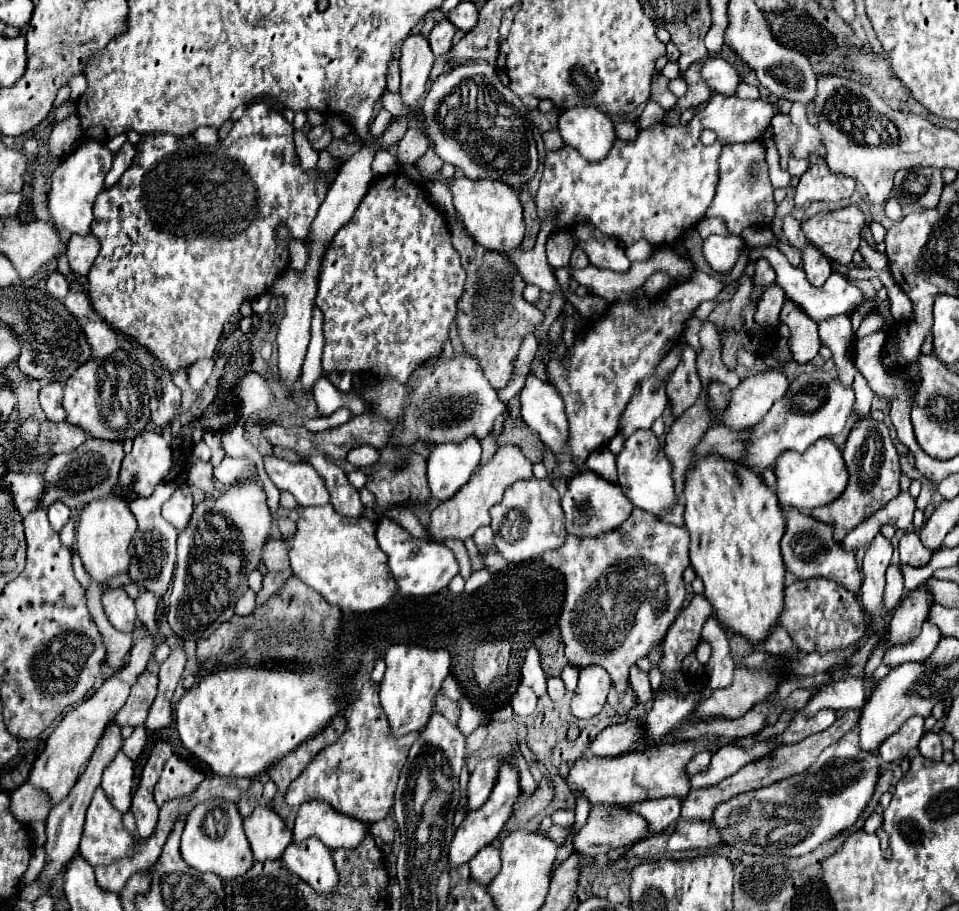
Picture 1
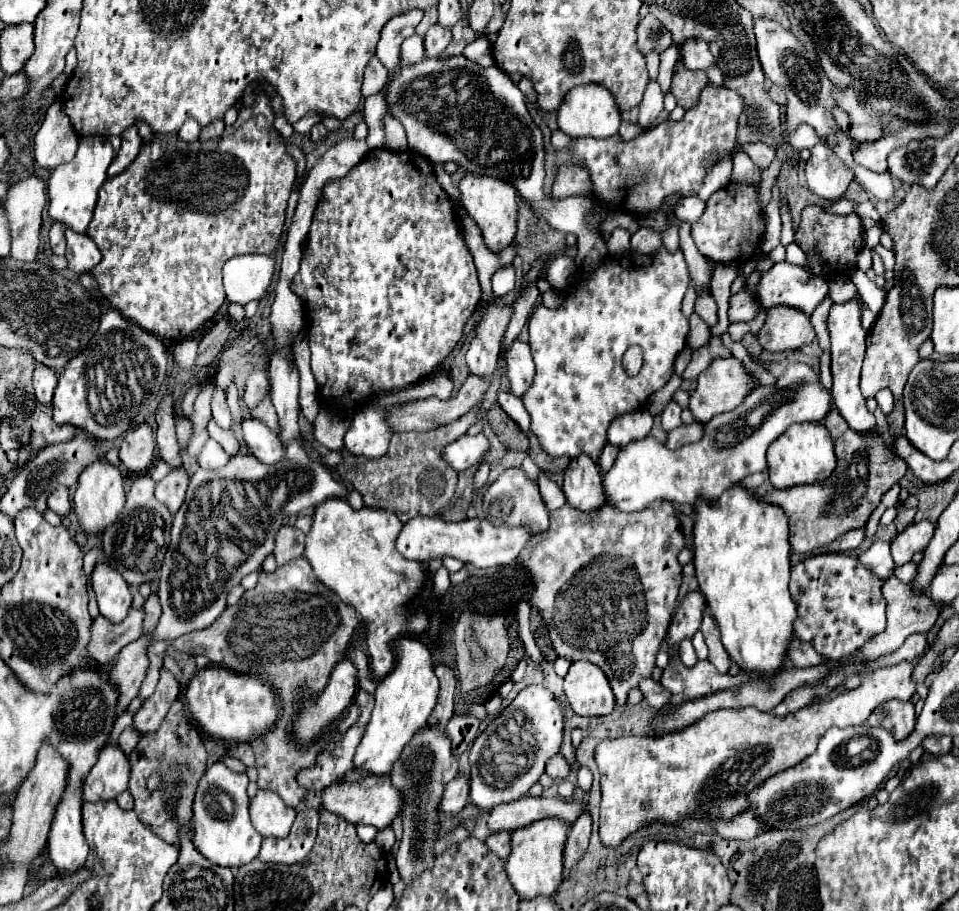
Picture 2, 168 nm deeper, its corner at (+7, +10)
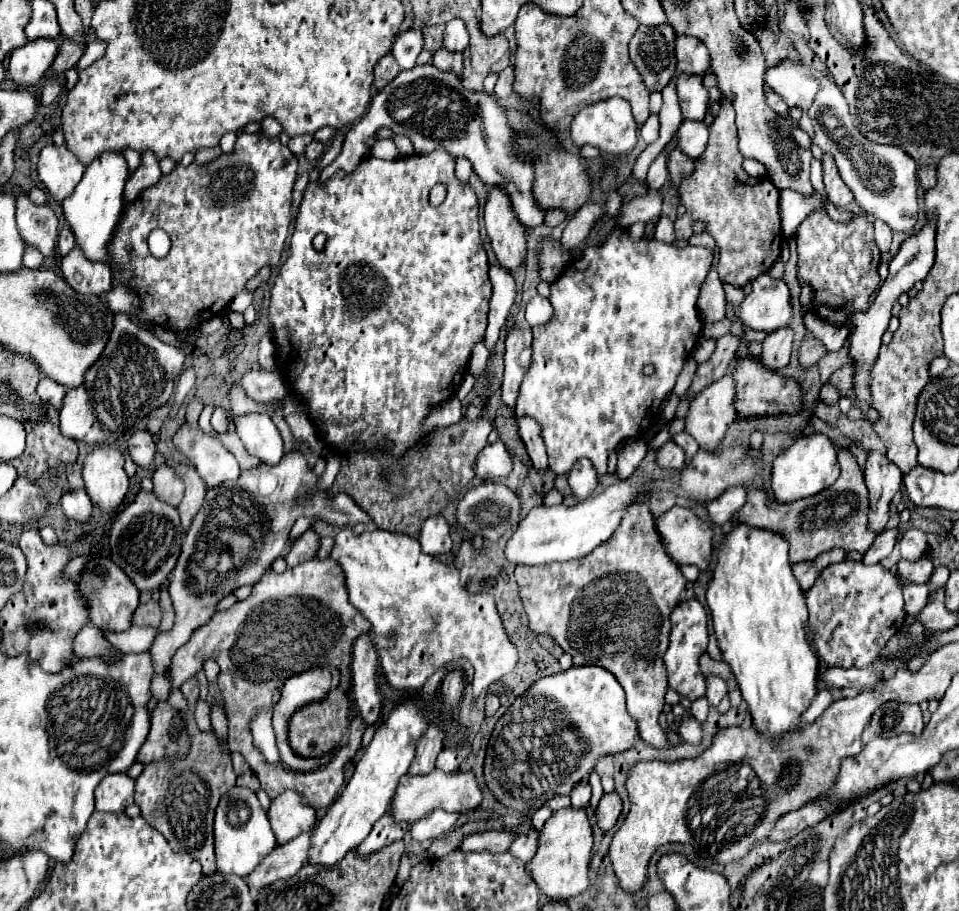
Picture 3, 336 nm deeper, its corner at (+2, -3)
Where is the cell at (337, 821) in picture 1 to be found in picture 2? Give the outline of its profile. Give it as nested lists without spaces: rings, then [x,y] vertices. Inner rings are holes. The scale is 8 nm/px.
[[[370,775],[356,783],[338,781],[338,783],[324,787],[320,809],[340,817],[344,823],[350,823],[354,827],[356,825],[374,825],[376,829],[384,829],[398,815],[398,799],[400,799],[400,793],[396,793],[394,787],[390,787],[388,775]]]

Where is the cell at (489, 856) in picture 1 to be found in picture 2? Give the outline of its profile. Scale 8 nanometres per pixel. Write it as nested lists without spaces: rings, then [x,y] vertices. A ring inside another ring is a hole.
[[[500,831],[500,833],[492,833],[490,837],[486,837],[486,847],[488,851],[492,851],[494,855],[498,855],[502,861],[506,859],[506,855],[510,853],[510,833]]]

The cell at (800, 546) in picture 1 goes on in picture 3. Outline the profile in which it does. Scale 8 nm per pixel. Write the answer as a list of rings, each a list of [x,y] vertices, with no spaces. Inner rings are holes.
[[[905,584],[903,586],[903,596],[905,596],[905,612],[907,614],[919,614],[929,598],[929,588],[927,584]]]

